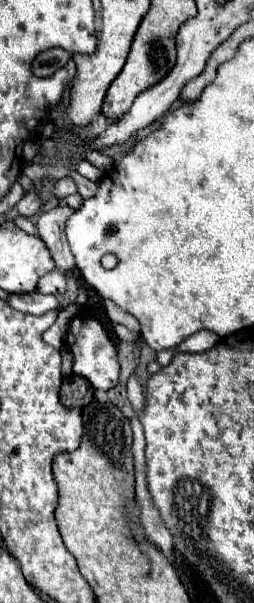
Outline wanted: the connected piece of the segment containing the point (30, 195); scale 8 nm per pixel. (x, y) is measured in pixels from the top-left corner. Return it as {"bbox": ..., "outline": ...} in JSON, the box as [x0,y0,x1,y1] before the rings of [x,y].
{"bbox":[17,192,41,218],"outline":[[[27,192],[27,194],[21,198],[21,202],[17,204],[17,210],[19,210],[19,214],[25,216],[25,218],[35,216],[35,214],[41,210],[41,198],[39,198],[39,194],[37,194],[37,192]]]}

